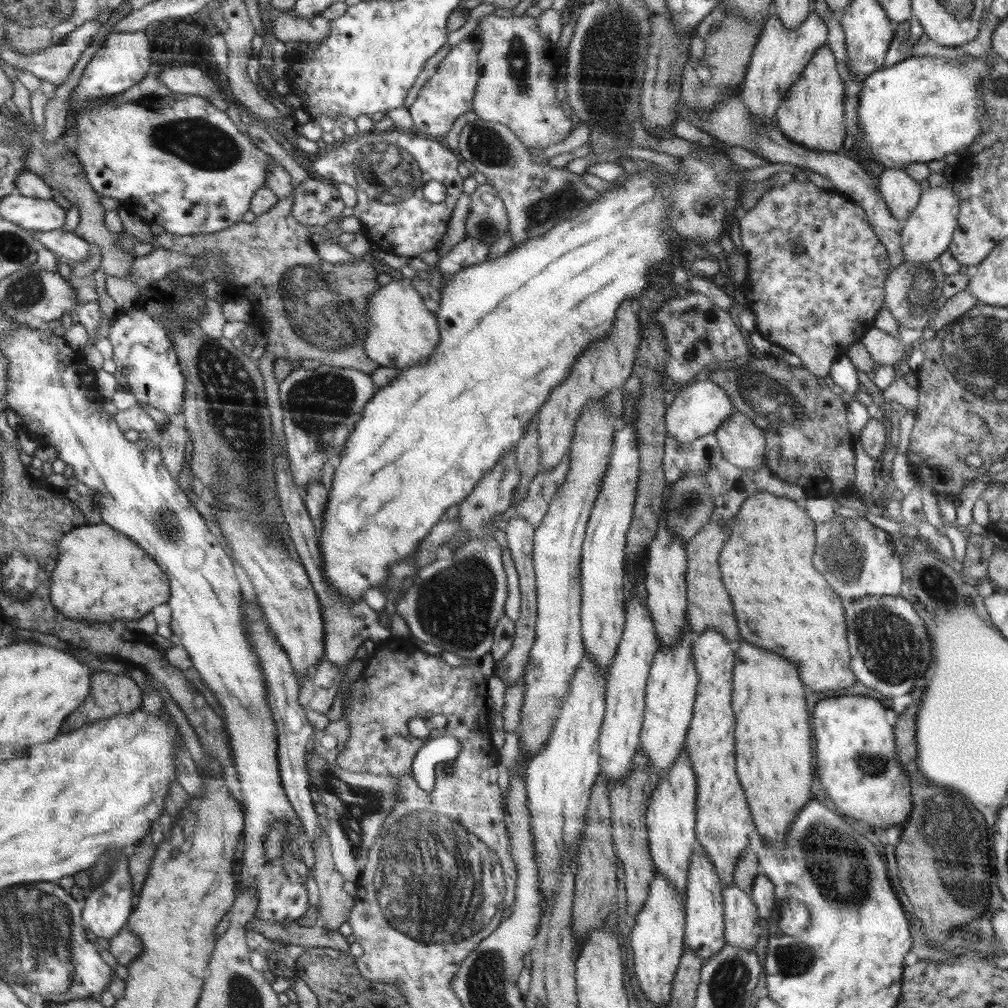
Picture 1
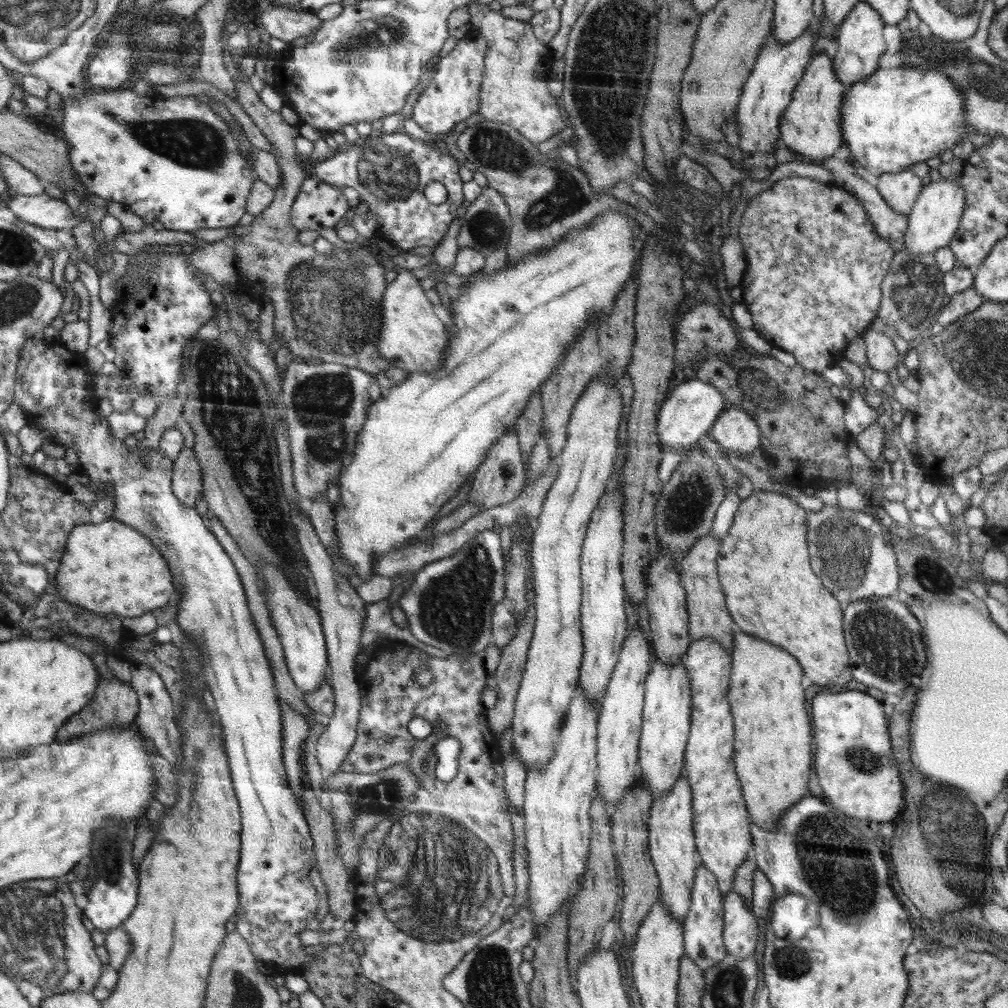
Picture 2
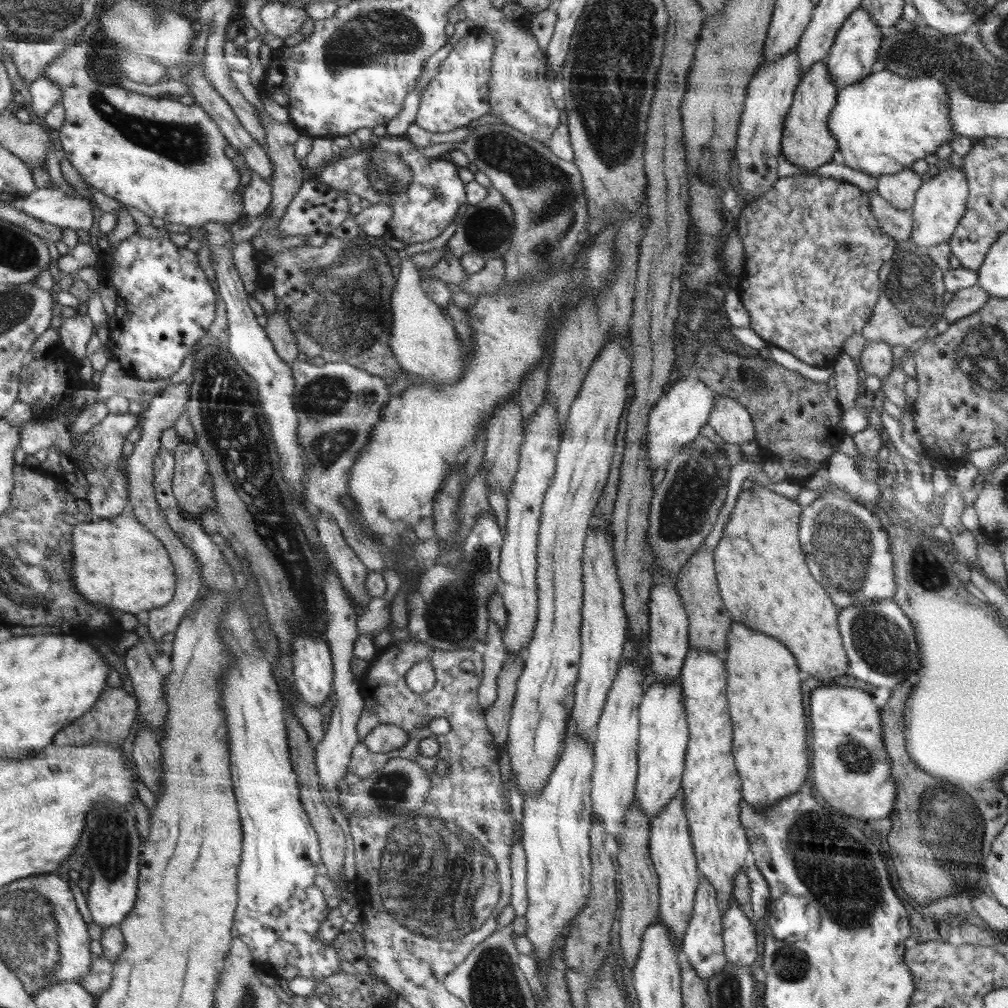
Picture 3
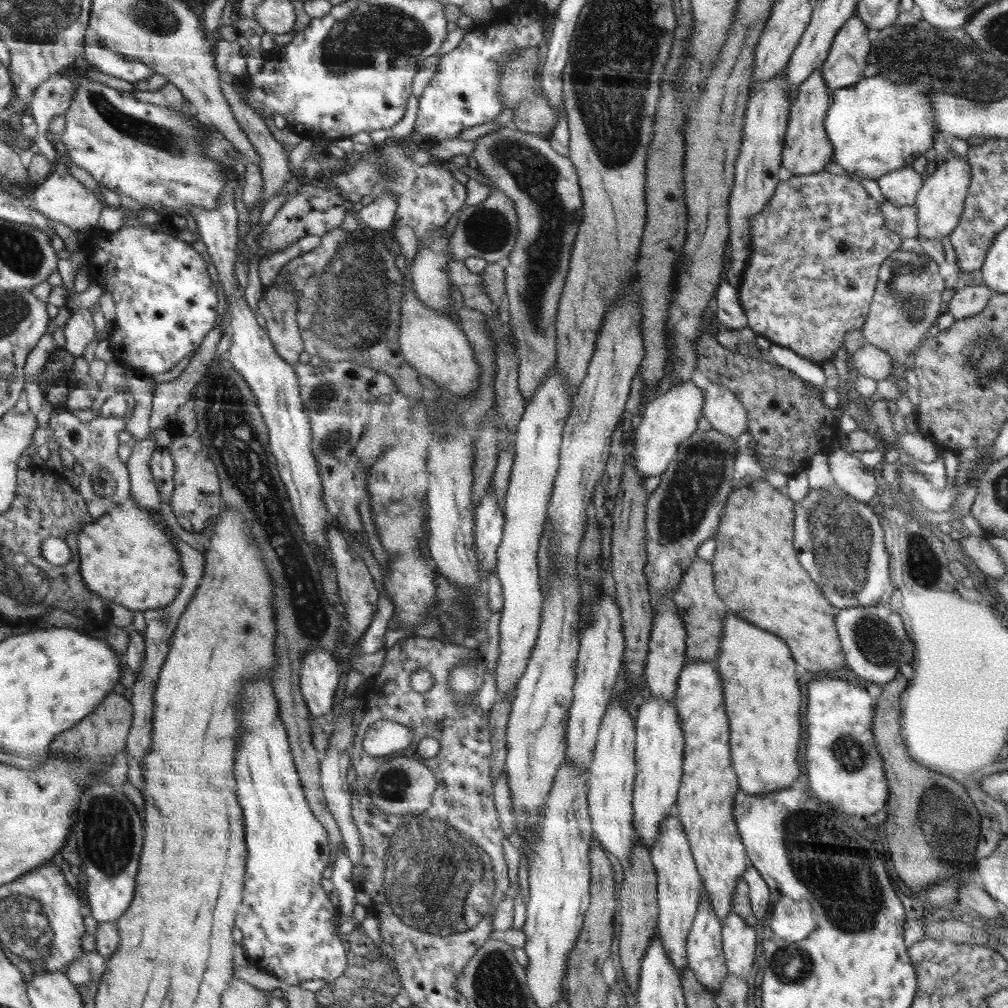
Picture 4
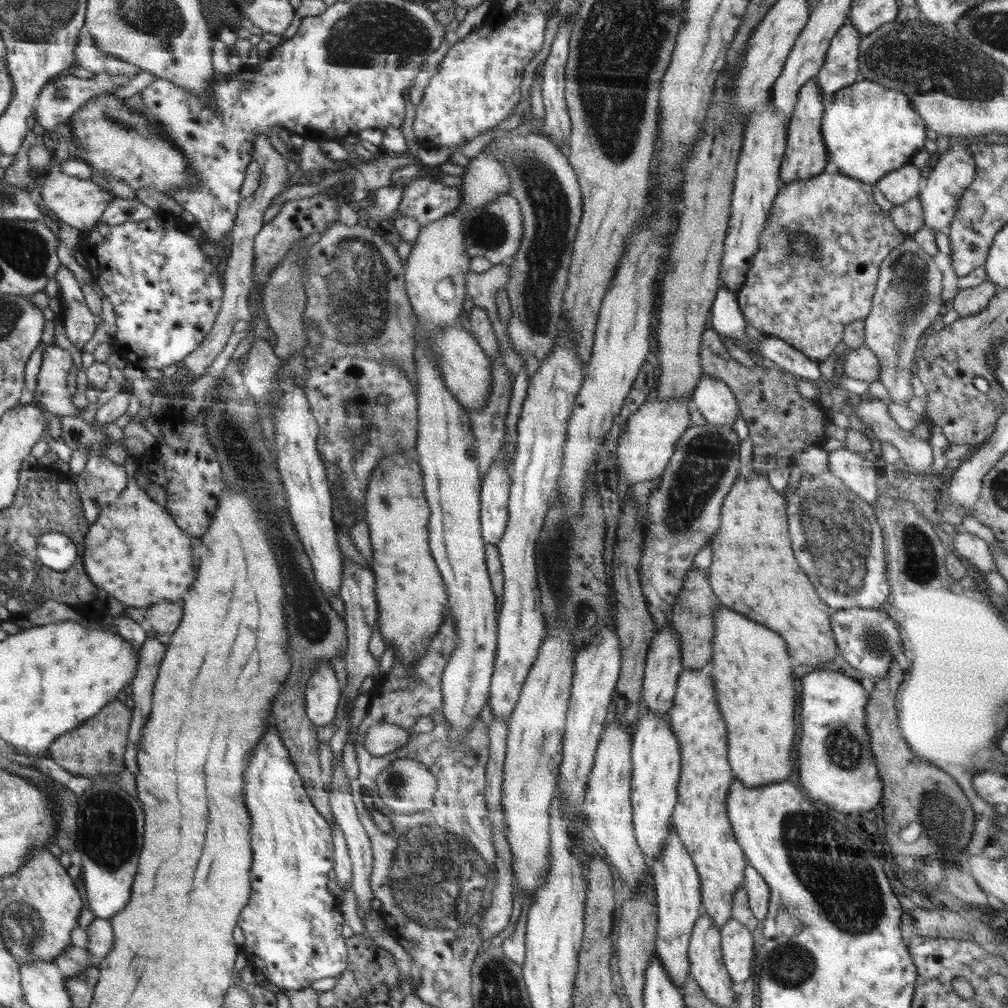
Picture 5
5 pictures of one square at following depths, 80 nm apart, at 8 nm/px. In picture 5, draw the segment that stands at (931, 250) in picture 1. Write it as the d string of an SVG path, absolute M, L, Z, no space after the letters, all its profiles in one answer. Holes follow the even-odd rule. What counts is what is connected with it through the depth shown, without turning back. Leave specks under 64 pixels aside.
M952 138L952 146L942 154L938 163L931 169L928 178L923 180L922 189L919 192L923 206L922 212L924 212L923 225L930 228L934 234L945 227L951 227L952 220L955 220L960 197L975 177L976 165L972 152L964 148L958 141L960 141L959 138Z

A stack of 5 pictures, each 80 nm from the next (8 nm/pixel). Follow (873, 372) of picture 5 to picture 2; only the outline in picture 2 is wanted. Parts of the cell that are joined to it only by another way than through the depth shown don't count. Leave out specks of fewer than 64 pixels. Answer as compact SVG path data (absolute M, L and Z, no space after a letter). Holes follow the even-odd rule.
M868 329L862 336L868 356L868 367L874 371L888 372L898 362L900 353L896 350L891 337L876 330Z

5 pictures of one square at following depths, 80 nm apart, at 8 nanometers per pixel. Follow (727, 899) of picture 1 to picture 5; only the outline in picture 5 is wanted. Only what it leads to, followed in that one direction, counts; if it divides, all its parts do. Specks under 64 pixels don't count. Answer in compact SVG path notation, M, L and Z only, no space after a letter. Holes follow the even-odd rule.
M731 918L720 932L723 963L734 984L741 985L750 976L750 964L754 958L752 930Z

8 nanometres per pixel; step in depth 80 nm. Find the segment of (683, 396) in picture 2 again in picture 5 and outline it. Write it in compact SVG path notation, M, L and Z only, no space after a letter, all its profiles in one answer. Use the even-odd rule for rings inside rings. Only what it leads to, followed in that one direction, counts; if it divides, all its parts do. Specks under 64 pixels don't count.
M683 396L646 402L628 417L617 446L617 482L621 489L628 484L638 484L661 476L674 454L676 441L691 426L690 401L691 396Z

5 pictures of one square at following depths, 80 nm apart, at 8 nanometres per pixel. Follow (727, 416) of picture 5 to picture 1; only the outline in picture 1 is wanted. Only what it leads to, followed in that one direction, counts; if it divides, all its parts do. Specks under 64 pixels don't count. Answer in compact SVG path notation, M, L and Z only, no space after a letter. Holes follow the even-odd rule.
M734 411L715 430L723 457L746 472L764 467L765 436L746 415Z

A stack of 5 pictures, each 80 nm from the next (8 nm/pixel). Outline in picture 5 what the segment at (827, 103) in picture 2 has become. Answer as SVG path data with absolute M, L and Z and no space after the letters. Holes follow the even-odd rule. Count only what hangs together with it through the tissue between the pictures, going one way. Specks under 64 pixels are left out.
M815 79L808 80L798 92L798 99L787 127L786 149L779 172L781 185L790 184L795 180L808 180L824 171L824 166L829 162L821 133L825 110L820 86Z

